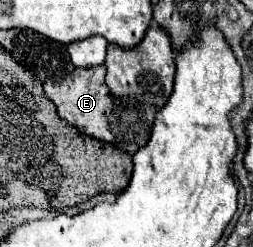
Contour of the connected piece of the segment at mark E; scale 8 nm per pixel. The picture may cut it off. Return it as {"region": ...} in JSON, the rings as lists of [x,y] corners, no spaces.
{"region":[[[104,65],[74,69],[72,73],[66,75],[64,81],[46,81],[44,93],[56,105],[58,115],[70,125],[74,125],[80,133],[112,143],[114,147],[134,155],[150,139],[156,107],[134,101],[130,97],[114,97],[104,81],[104,73],[106,73]]]}

